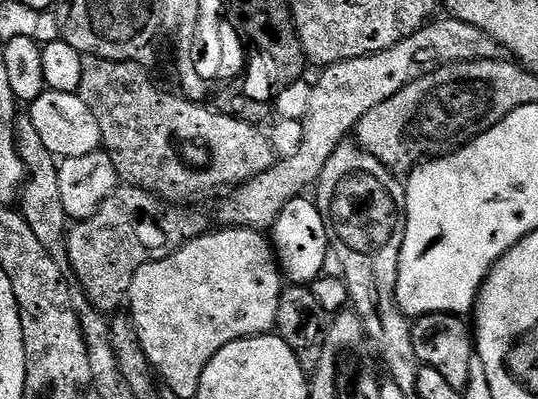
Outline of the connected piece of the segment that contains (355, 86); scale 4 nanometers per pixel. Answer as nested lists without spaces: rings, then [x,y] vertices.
[[[454,19],[439,20],[432,20],[409,35],[409,39],[401,39],[401,43],[385,51],[326,66],[320,72],[323,74],[311,85],[301,151],[292,157],[276,160],[261,175],[234,186],[228,192],[231,194],[219,205],[222,224],[236,229],[270,230],[282,208],[295,197],[304,196],[308,192],[307,185],[314,186],[318,182],[325,163],[329,163],[329,155],[333,155],[333,151],[356,132],[359,121],[369,115],[377,103],[385,103],[397,95],[397,91],[409,87],[409,83],[455,61],[494,61],[500,56],[501,47],[481,31],[481,27]]]

